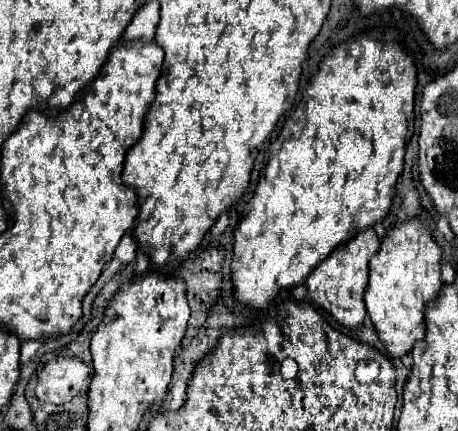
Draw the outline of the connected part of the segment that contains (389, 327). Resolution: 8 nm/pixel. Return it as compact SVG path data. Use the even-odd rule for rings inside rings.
M419 216L395 224L381 238L377 254L369 260L369 282L363 294L371 322L391 356L409 354L413 344L425 338L425 304L439 294L441 282L441 248L425 228Z

